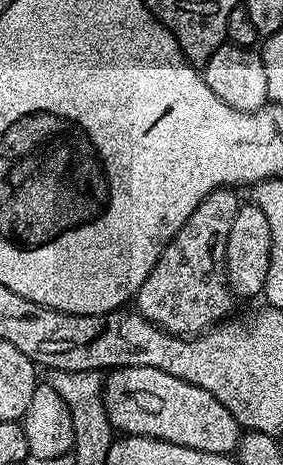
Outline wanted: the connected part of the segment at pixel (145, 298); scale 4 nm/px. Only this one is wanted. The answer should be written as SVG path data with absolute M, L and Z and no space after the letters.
M218 188L184 222L184 226L170 239L166 249L160 254L152 274L140 286L136 297L136 311L148 322L152 322L173 336L193 338L225 321L231 315L230 307L236 303L236 297L230 290L230 282L226 278L226 243L228 230L232 230L232 222L240 207L237 191L234 188Z

